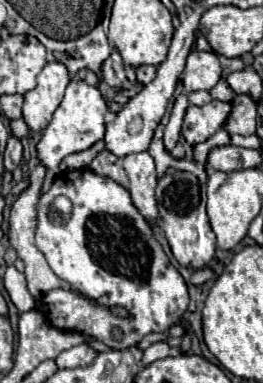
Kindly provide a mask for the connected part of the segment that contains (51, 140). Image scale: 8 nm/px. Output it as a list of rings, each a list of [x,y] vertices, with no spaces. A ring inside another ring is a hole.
[[[70,80],[68,88],[66,88],[66,94],[64,94],[64,100],[60,102],[60,106],[56,108],[48,128],[42,132],[42,140],[38,142],[38,156],[40,156],[40,162],[48,168],[48,174],[46,174],[46,180],[42,184],[42,192],[46,192],[54,178],[58,176],[58,164],[62,162],[64,156],[72,154],[72,152],[82,152],[86,148],[90,148],[94,142],[102,140],[104,138],[104,114],[108,112],[108,106],[106,106],[106,100],[104,96],[100,94],[100,90],[96,86],[90,86],[86,84],[84,80]]]

